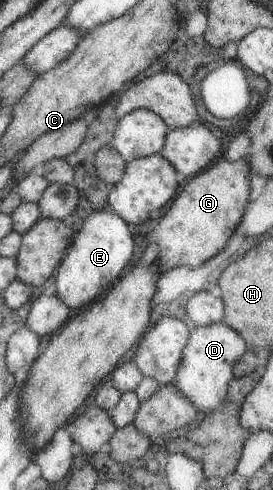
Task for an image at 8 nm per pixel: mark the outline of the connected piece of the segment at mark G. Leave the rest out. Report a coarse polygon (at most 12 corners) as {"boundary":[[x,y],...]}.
{"boundary":[[244,157],[194,174],[146,236],[158,274],[223,250],[252,195]]}

